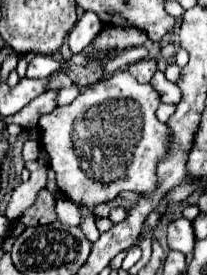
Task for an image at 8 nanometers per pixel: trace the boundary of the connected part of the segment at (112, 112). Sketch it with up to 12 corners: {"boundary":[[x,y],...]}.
{"boundary":[[114,72],[38,120],[90,208],[158,186],[160,96]]}

